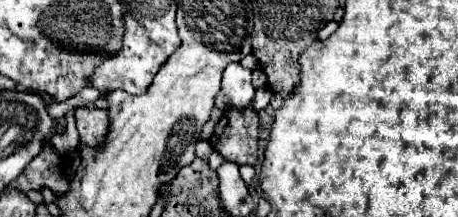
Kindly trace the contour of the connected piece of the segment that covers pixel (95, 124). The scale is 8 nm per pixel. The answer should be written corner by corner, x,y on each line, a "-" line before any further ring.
76,110
76,128
80,132
80,142
90,148
100,148
110,132
108,110

